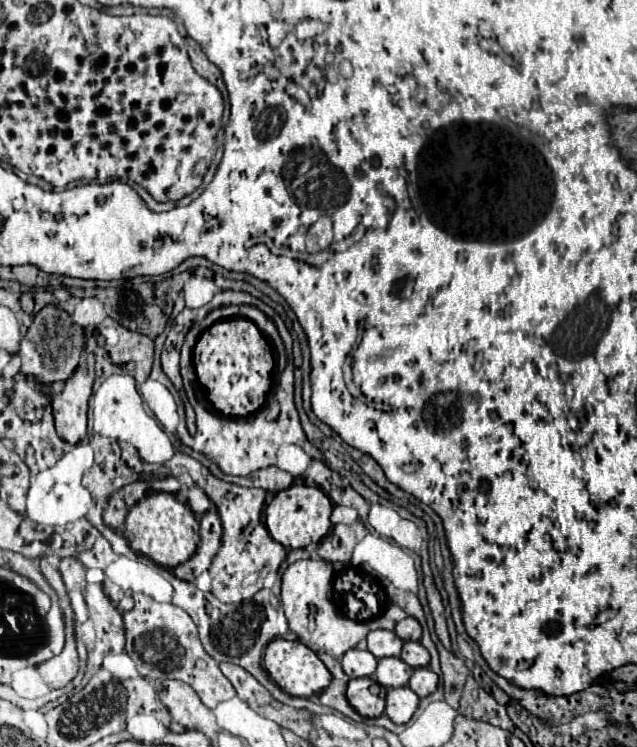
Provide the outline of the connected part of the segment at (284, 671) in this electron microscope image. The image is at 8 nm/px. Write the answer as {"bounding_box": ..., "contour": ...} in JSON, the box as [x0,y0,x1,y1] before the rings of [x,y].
{"bounding_box":[263,639,331,697],"contour":[[[275,639],[267,645],[265,657],[263,657],[265,671],[269,677],[287,693],[293,697],[313,697],[321,693],[331,683],[331,673],[323,665],[323,661],[301,641],[287,641],[287,639]]]}

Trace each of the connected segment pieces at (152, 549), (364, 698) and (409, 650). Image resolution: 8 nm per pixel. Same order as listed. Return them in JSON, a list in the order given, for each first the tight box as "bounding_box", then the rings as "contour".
[{"bounding_box":[123,493,199,569],"contour":[[[151,493],[143,497],[137,505],[133,505],[133,509],[127,513],[123,535],[135,553],[149,557],[161,567],[175,569],[177,565],[189,561],[189,557],[195,553],[199,541],[197,531],[199,531],[199,523],[193,511],[187,505],[179,503],[175,495]]]},{"bounding_box":[347,677,387,719],"contour":[[[369,677],[351,679],[347,687],[347,701],[361,717],[373,719],[385,709],[385,693],[387,689]]]},{"bounding_box":[401,641,429,669],"contour":[[[407,641],[407,643],[403,645],[401,659],[403,659],[409,667],[413,667],[413,669],[417,669],[417,667],[427,667],[427,665],[429,665],[429,653],[427,653],[427,649],[425,649],[421,643],[417,643],[417,641]]]}]

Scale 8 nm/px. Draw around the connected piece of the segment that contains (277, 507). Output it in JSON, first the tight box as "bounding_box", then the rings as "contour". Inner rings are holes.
{"bounding_box":[265,485,333,549],"contour":[[[291,485],[289,489],[279,491],[273,497],[273,501],[267,505],[265,525],[269,529],[269,535],[277,543],[289,549],[301,549],[301,547],[317,545],[327,535],[327,531],[331,529],[331,521],[329,521],[331,511],[333,505],[321,489],[309,485]]]}

